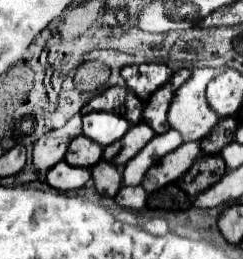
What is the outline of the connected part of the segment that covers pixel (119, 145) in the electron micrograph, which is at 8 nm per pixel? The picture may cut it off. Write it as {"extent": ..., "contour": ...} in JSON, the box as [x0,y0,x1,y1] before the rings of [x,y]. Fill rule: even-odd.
{"extent":[103,123,155,169],"contour":[[[145,123],[131,125],[131,129],[119,141],[111,143],[109,147],[105,147],[103,159],[121,169],[129,159],[133,159],[153,139],[153,135],[155,133]]]}

